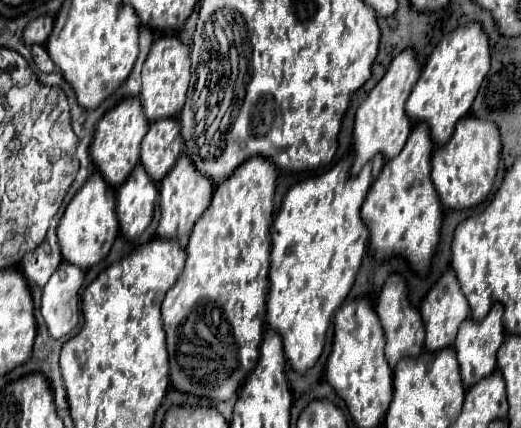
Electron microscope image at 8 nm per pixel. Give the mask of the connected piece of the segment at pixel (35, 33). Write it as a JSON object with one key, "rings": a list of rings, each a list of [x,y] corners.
{"rings":[[[38,16],[24,30],[24,42],[26,42],[26,46],[44,44],[46,38],[50,36],[50,30],[52,30],[52,18],[50,16]]]}

